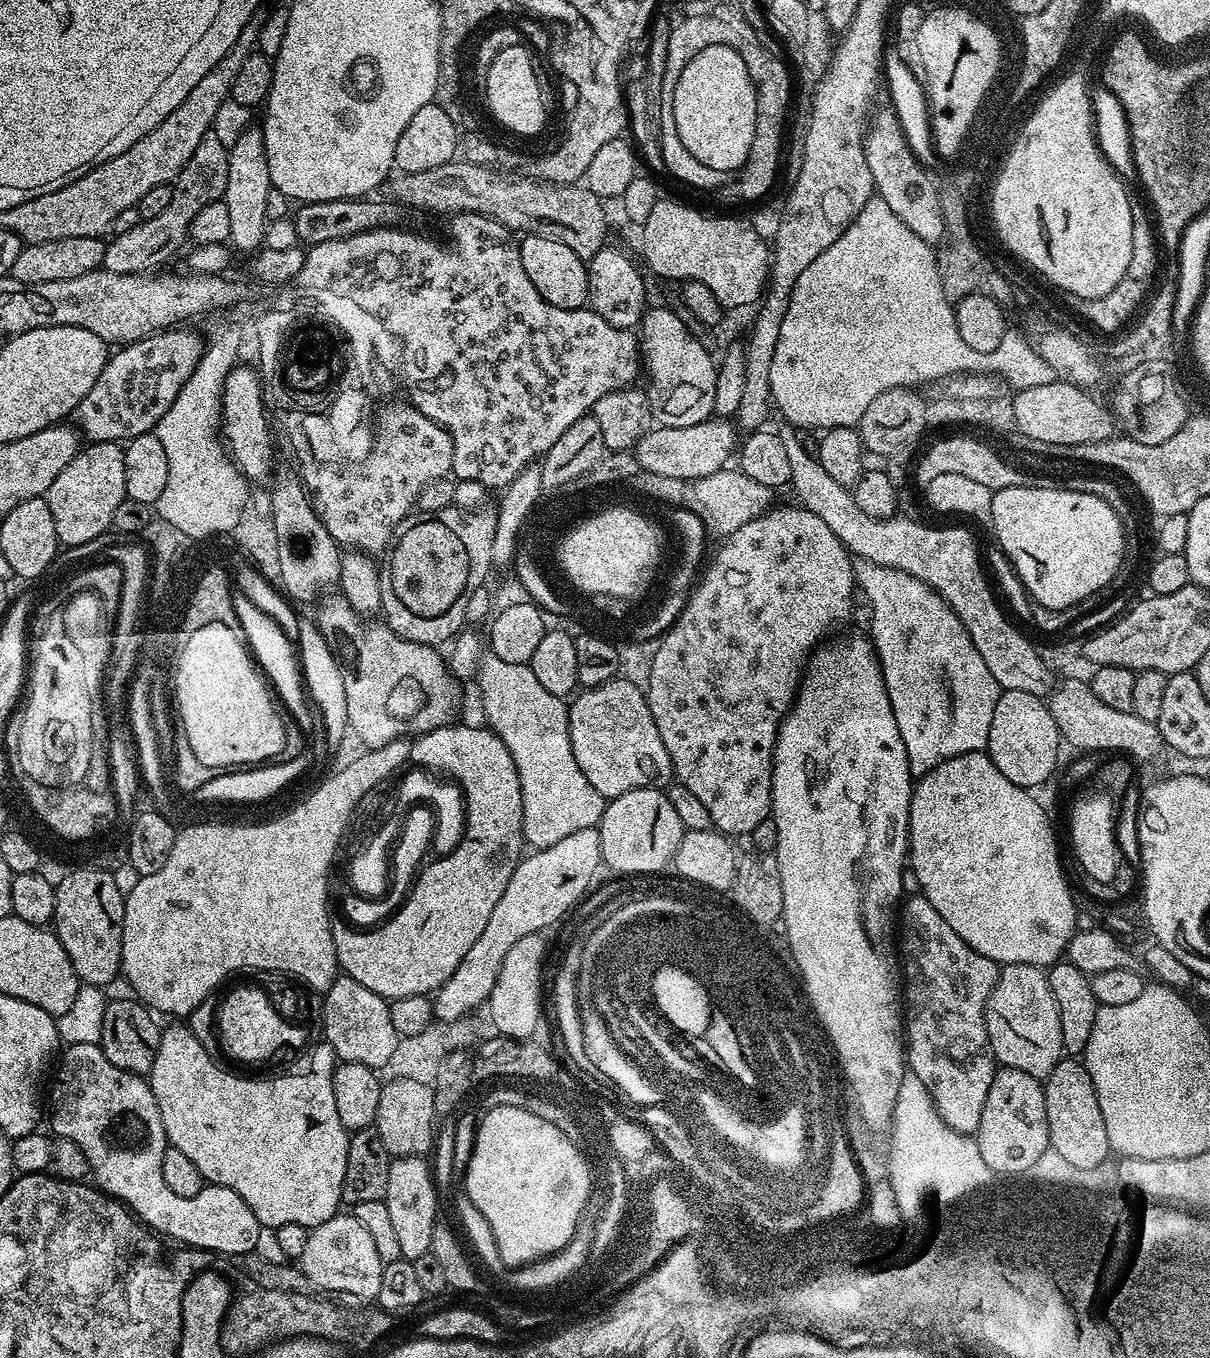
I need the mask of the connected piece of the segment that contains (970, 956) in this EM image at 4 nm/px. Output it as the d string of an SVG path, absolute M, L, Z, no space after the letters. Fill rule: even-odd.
M922 894L909 895L899 909L898 952L902 957L907 1067L926 1086L942 1122L956 1132L974 1134L998 1067L988 1046L984 1011L1001 965L970 950Z

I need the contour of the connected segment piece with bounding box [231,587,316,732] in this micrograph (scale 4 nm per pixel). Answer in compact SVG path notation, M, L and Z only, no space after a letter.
M238 587L232 588L231 600L234 612L236 612L239 629L248 643L257 665L261 668L277 699L281 702L283 709L285 706L302 731L312 731L314 722L316 726L316 720L306 695L298 654L293 641L272 617L256 608L255 604L247 596L244 596L242 590Z

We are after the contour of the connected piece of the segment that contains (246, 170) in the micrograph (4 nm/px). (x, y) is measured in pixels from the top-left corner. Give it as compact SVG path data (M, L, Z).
M250 126L238 138L238 142L228 149L229 170L228 182L222 201L229 211L230 239L240 250L248 252L257 251L265 241L266 227L266 201L268 192L272 187L270 166L266 162L266 146L264 145L264 129L260 126Z

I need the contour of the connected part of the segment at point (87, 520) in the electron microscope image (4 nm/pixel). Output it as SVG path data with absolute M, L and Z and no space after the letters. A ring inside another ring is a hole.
M116 442L85 443L79 454L62 469L62 474L54 478L46 494L57 541L76 548L79 544L98 539L104 531L112 528L114 510L122 506L125 498L126 462L123 447Z

